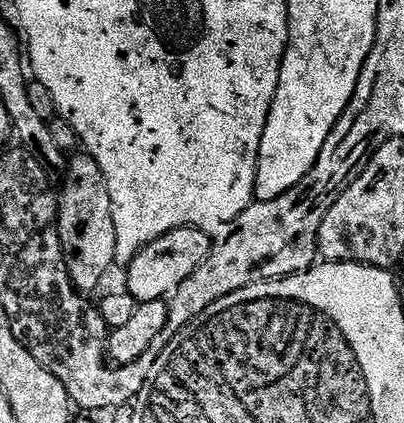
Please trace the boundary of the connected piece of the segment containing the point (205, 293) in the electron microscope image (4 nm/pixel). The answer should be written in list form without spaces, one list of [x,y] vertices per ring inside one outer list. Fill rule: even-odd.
[[[370,147],[360,151],[323,150],[310,173],[293,189],[273,201],[252,202],[241,216],[228,224],[222,235],[212,236],[208,257],[172,293],[163,331],[157,335],[148,351],[136,360],[134,368],[148,370],[179,330],[184,325],[193,324],[195,316],[216,300],[252,284],[310,270],[319,257],[322,221],[325,221],[329,209],[348,189],[353,175],[360,175],[369,168],[373,155],[374,150]]]

